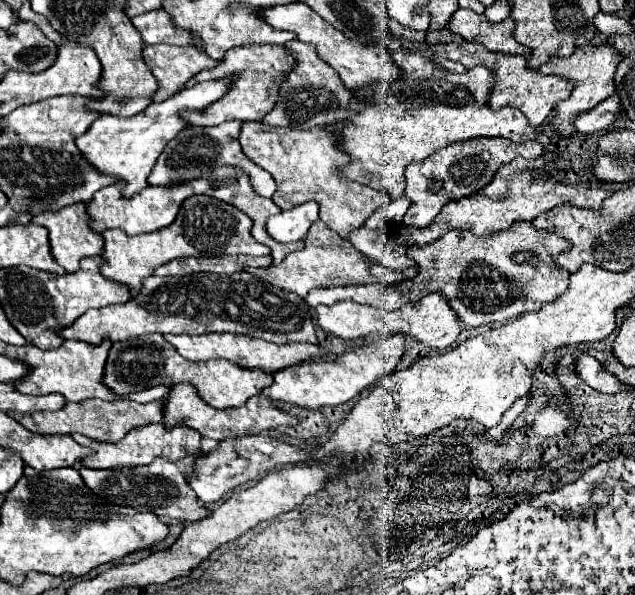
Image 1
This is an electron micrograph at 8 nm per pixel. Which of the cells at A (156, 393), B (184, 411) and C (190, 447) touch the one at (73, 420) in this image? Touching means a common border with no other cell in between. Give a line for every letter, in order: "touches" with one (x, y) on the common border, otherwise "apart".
A: touches (145, 402)
B: touches (163, 410)
C: touches (113, 441)

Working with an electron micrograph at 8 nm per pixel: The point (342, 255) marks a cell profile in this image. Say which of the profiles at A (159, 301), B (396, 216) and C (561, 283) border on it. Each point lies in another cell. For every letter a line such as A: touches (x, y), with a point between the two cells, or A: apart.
A: touches (273, 284)
B: apart
C: touches (334, 286)

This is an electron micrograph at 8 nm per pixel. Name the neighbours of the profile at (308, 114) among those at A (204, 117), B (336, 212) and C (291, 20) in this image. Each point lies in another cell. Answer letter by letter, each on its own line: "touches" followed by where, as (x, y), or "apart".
A: touches (281, 82)
B: touches (293, 128)
C: touches (325, 62)

